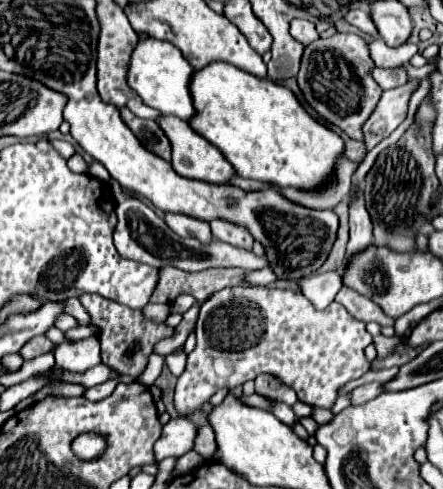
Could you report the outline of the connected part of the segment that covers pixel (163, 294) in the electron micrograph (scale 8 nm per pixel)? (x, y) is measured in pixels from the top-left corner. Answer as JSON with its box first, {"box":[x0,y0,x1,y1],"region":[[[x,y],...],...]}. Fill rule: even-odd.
{"box":[150,267,248,305],"region":[[[162,267],[160,281],[156,291],[152,293],[150,303],[166,303],[170,305],[178,295],[188,293],[196,297],[198,303],[204,303],[208,295],[234,285],[248,285],[244,281],[244,273],[236,267],[210,267],[198,273],[186,273],[176,267]]]}

